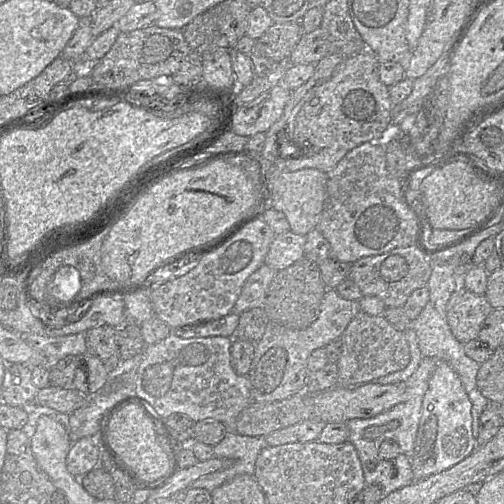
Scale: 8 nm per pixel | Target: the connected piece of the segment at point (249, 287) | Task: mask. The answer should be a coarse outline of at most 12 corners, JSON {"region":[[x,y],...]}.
{"region":[[265,263],[242,286],[231,312],[263,308],[276,271]]}

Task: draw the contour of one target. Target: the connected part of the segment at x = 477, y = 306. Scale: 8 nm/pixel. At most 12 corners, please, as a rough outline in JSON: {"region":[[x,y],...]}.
{"region":[[462,286],[446,306],[462,344],[477,339],[492,310],[484,295]]}

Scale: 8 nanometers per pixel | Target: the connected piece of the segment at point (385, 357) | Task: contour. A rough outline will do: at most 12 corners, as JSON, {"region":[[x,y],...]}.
{"region":[[360,311],[340,337],[338,386],[403,370],[404,332]]}

